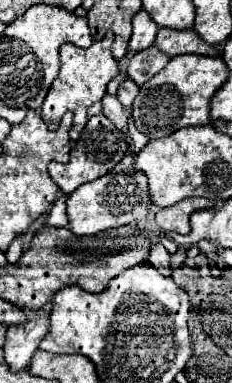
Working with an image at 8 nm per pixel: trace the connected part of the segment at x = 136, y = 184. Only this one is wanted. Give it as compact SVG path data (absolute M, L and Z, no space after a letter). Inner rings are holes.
M132 145L128 147L126 155L118 161L114 171L102 175L100 179L92 183L80 185L66 203L66 213L68 213L68 227L76 231L76 235L94 235L100 231L124 227L124 225L140 225L148 221L150 209L154 209L150 191L148 191L148 177L142 171L136 171L132 165Z

